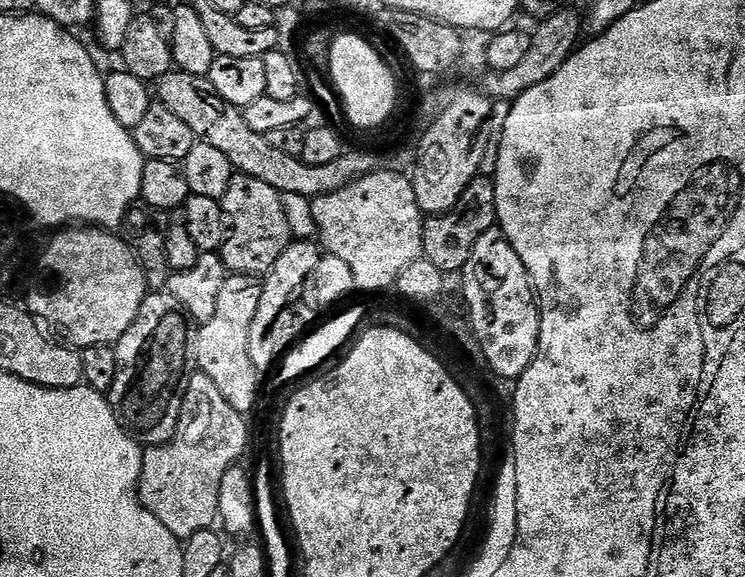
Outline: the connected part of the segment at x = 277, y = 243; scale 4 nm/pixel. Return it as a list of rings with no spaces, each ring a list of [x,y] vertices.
[[[233,175],[230,186],[226,190],[223,201],[224,215],[230,225],[228,236],[224,239],[222,259],[229,273],[237,276],[260,278],[263,272],[271,273],[275,269],[282,250],[286,250],[294,237],[286,222],[286,210],[282,210],[282,196],[274,186],[266,186],[266,182],[258,182],[258,178]]]

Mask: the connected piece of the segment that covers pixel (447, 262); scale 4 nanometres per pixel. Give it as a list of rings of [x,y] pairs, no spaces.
[[[481,174],[466,186],[459,202],[441,216],[428,216],[424,221],[424,254],[438,270],[445,274],[463,273],[466,262],[486,230],[497,227],[496,223],[496,182],[491,175]]]

